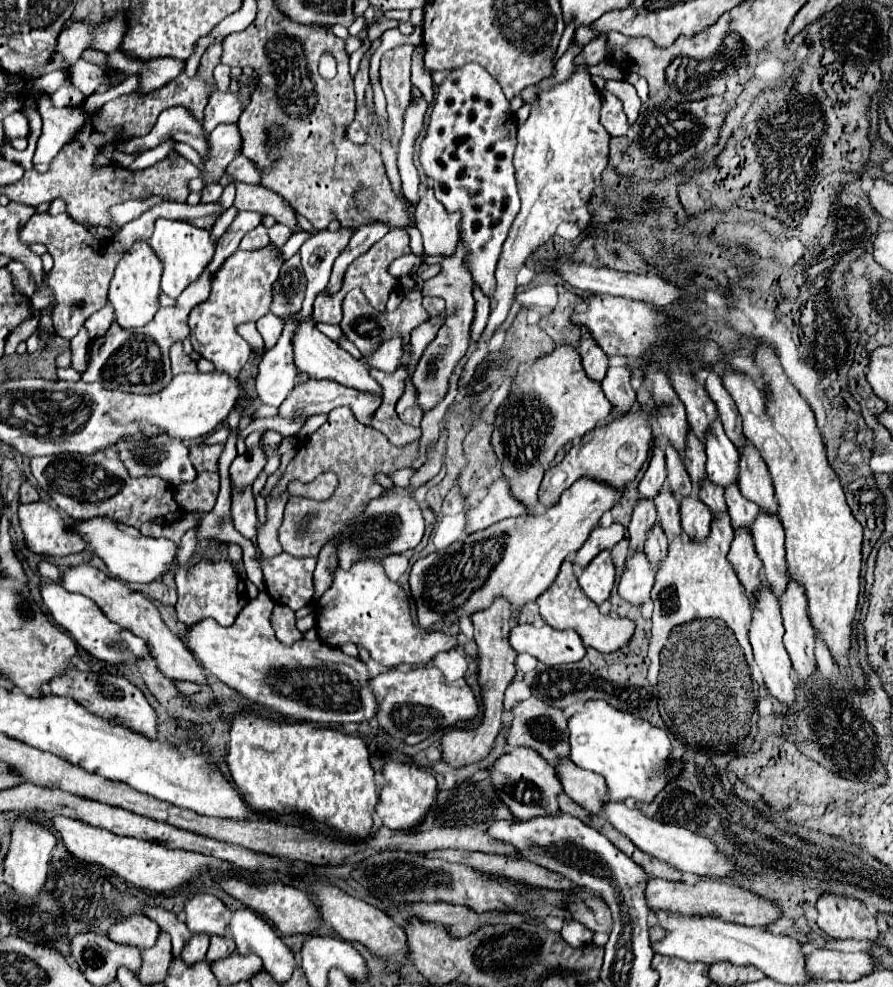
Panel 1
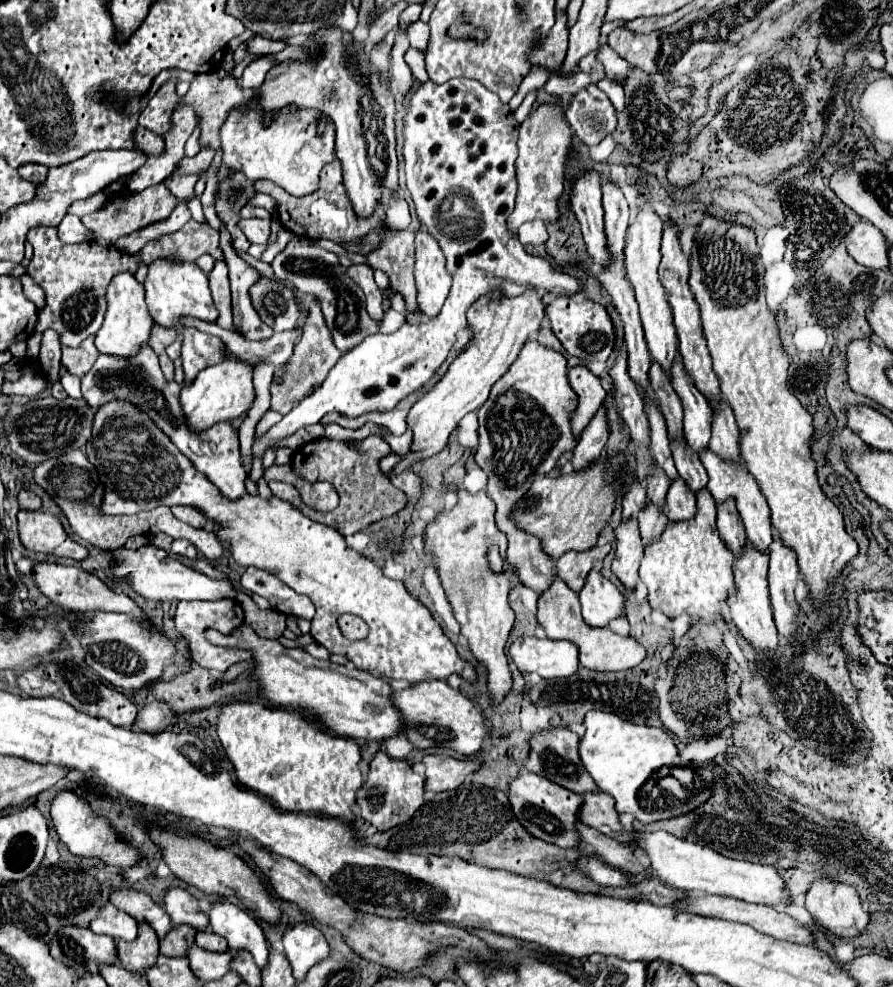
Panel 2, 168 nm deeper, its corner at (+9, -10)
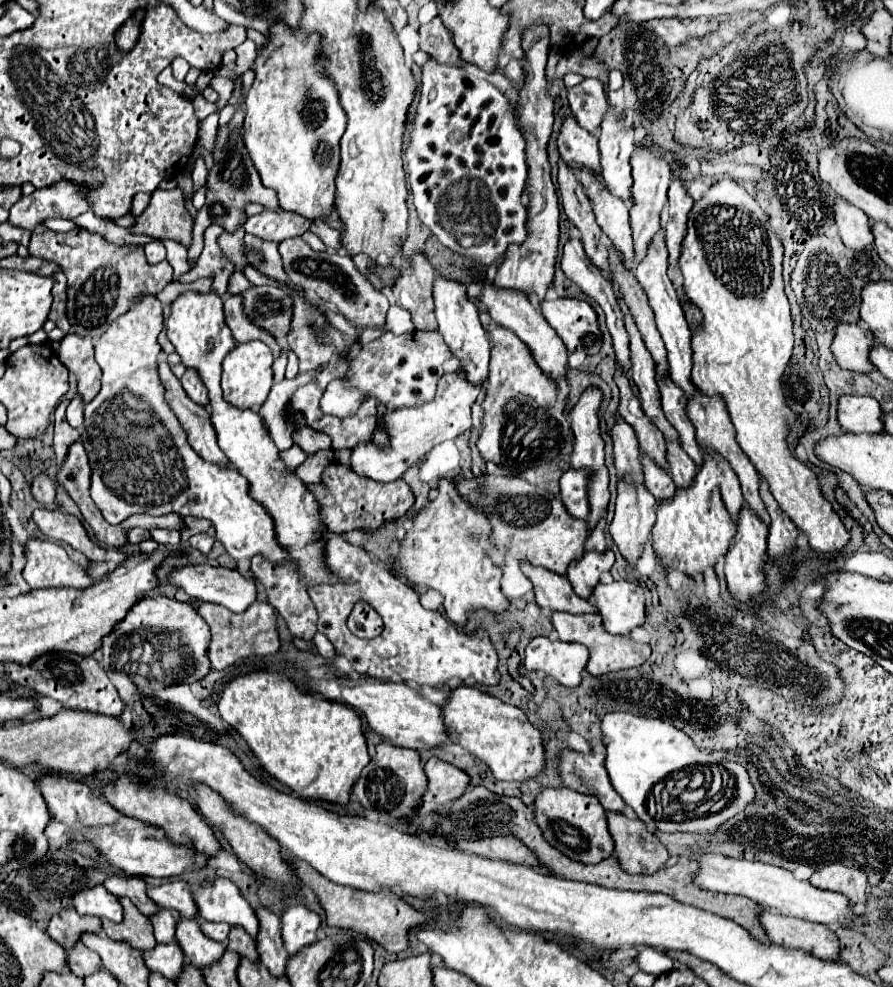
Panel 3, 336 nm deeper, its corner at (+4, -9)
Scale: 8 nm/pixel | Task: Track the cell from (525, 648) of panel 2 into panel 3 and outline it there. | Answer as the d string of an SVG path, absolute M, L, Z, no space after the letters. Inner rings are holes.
M535 637L525 649L525 667L531 671L543 671L561 685L577 687L587 665L587 657L589 653L585 645Z

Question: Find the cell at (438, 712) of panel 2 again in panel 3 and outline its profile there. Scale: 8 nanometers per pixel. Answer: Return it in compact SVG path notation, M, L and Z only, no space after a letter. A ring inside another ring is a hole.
M461 685L451 691L449 703L443 707L443 721L449 727L451 739L487 763L499 781L523 783L545 769L545 745L541 731L533 727L527 713L515 705L503 703L475 687Z

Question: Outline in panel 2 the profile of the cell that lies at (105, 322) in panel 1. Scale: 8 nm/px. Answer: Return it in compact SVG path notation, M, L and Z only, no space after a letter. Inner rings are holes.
M94 336L86 338L78 348L62 348L62 364L76 376L84 376L92 368L92 362L96 362L96 358L98 350L94 346Z

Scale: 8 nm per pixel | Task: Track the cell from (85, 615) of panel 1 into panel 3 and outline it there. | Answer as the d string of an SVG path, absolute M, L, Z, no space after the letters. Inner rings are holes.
M163 595L157 597L149 597L139 601L129 613L127 617L111 631L111 635L107 635L103 639L101 651L103 651L103 669L105 671L117 671L127 675L139 691L143 693L153 693L157 689L165 689L171 687L173 683L195 683L201 681L213 667L209 665L209 641L211 641L211 631L205 623L203 617L199 617L197 609L193 603L181 603L177 599L169 599Z

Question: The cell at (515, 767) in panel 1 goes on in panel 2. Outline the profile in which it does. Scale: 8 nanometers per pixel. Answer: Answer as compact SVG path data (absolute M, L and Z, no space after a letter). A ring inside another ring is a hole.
M520 772L508 786L508 802L512 806L512 812L516 814L518 822L536 838L556 844L560 848L572 848L580 842L580 836L574 830L576 814L580 808L580 794L574 794L538 774L532 772Z

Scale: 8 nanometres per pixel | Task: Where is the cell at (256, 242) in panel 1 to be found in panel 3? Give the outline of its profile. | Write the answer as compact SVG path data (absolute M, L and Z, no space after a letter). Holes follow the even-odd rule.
M219 125L215 145L213 145L213 167L207 173L207 199L205 205L199 209L193 225L193 245L188 249L188 261L193 268L201 255L204 247L205 229L211 223L217 223L225 227L225 231L237 229L237 225L243 225L247 221L247 215L243 211L245 203L259 203L259 205L275 205L277 195L273 189L267 189L261 183L261 177L249 157L245 153L245 143L241 141L241 131L231 131L229 125Z

